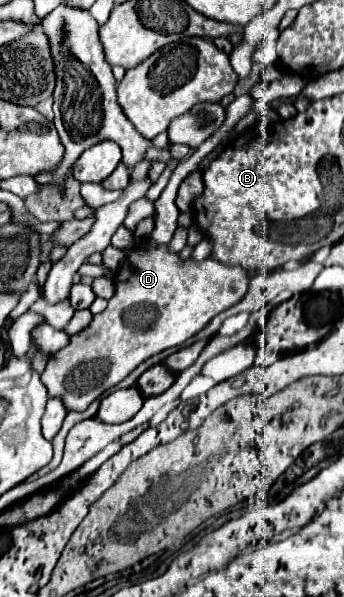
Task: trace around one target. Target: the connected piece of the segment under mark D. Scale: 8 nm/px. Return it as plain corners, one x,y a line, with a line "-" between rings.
146,241
128,253
126,261
114,277
114,285
116,293
108,301
106,311
94,315
92,323
86,329
82,329
78,335
72,335
72,345
66,345
64,349
60,349
60,353
54,353
46,365
46,371
42,373
48,395
64,397
64,405
68,405
68,411
84,411
96,397
120,383
142,361
156,353
162,353
164,349
182,345
186,339
204,329
208,321
214,319
218,313
236,305
248,293
250,271
242,265
216,261
214,257
206,257
204,261
194,261
190,257
182,261
178,253
168,249
168,245
152,245

